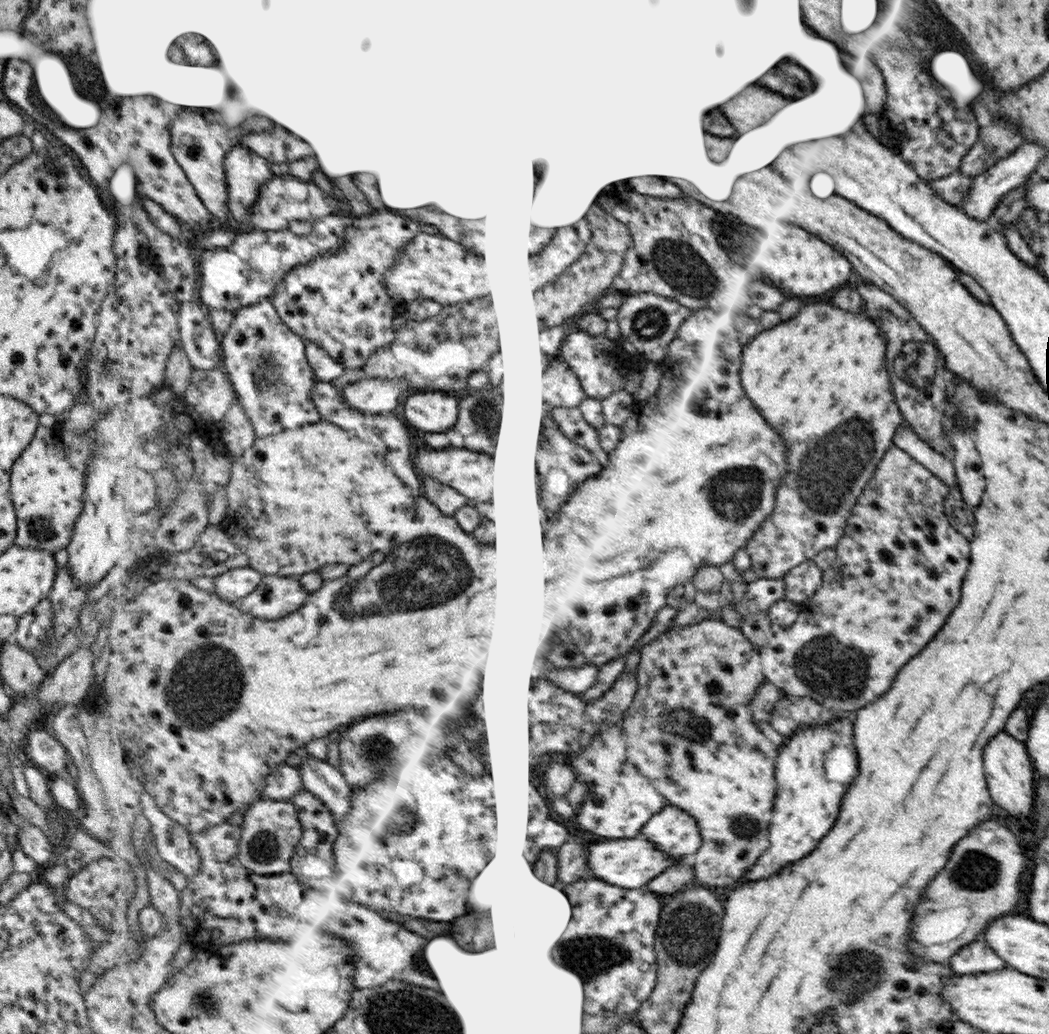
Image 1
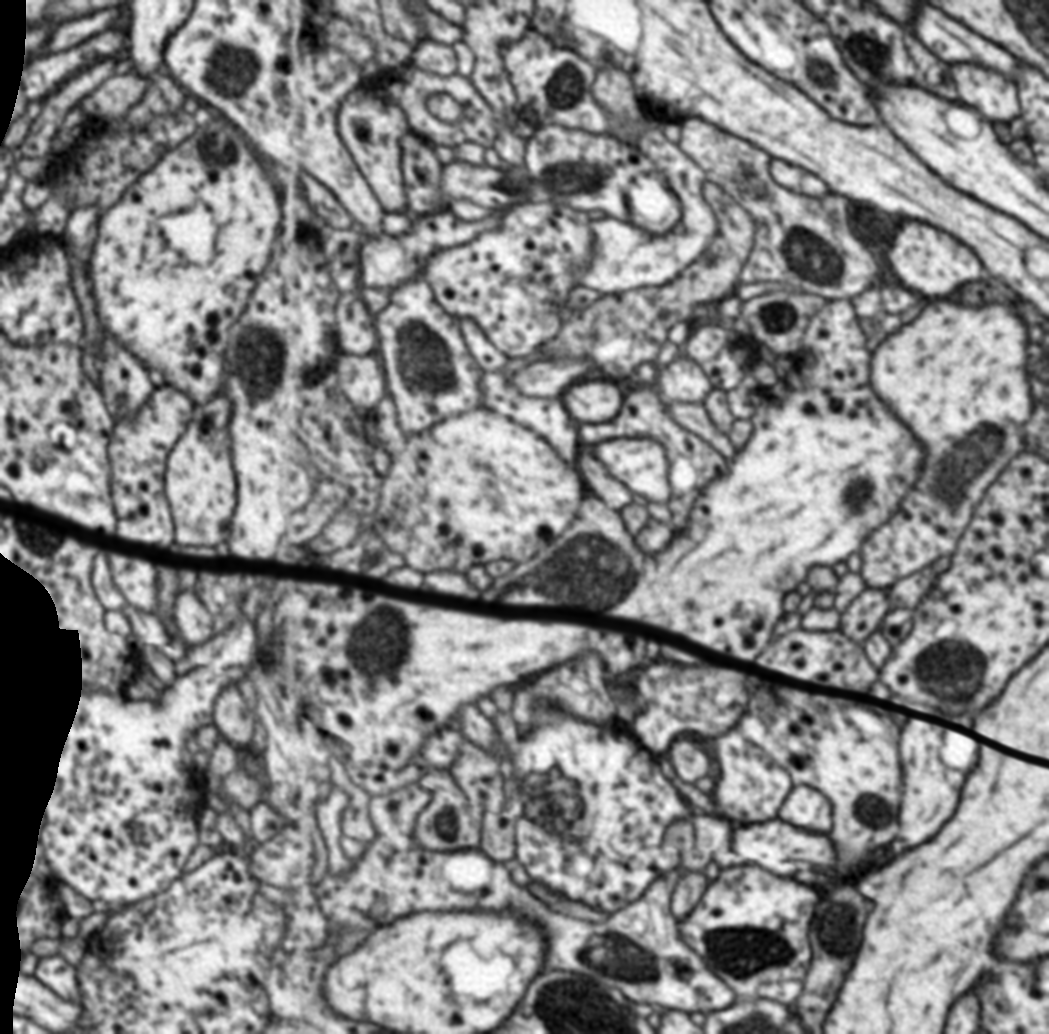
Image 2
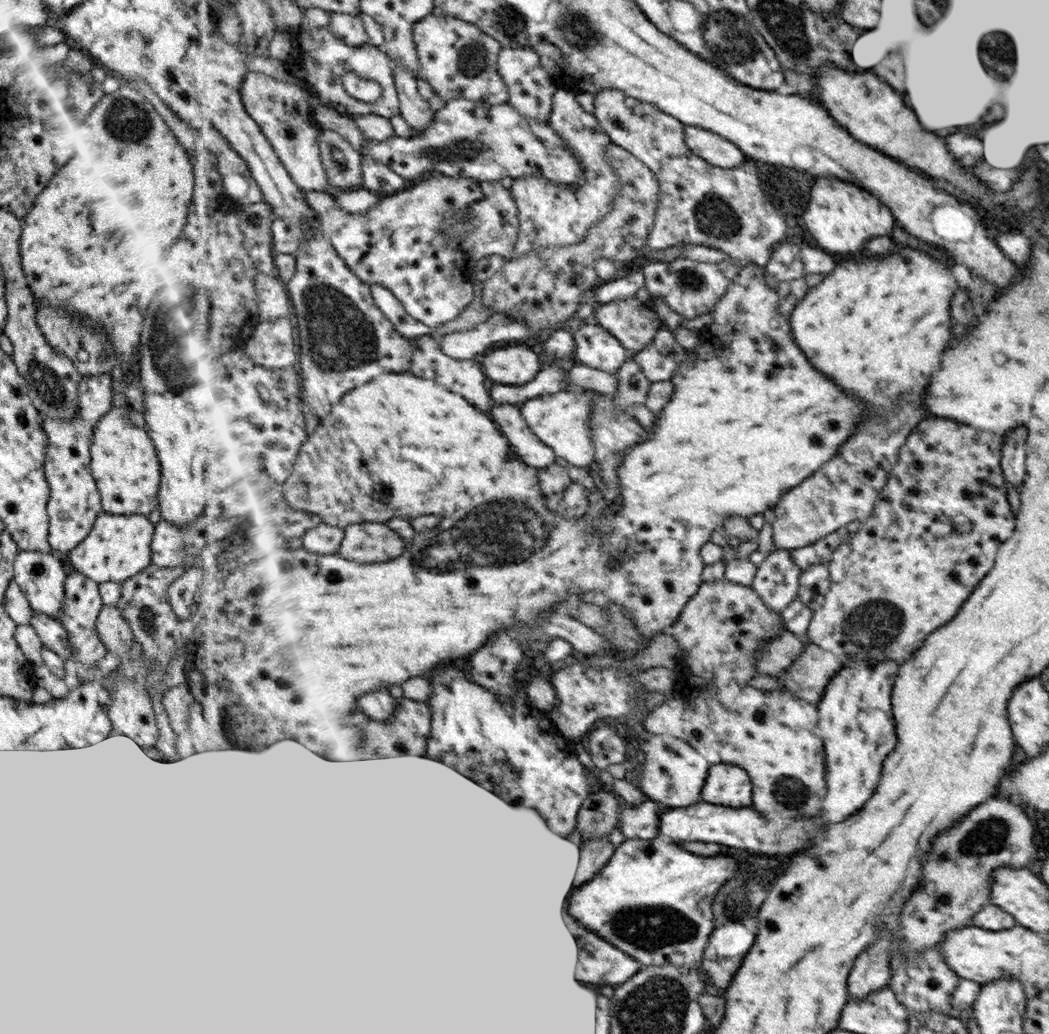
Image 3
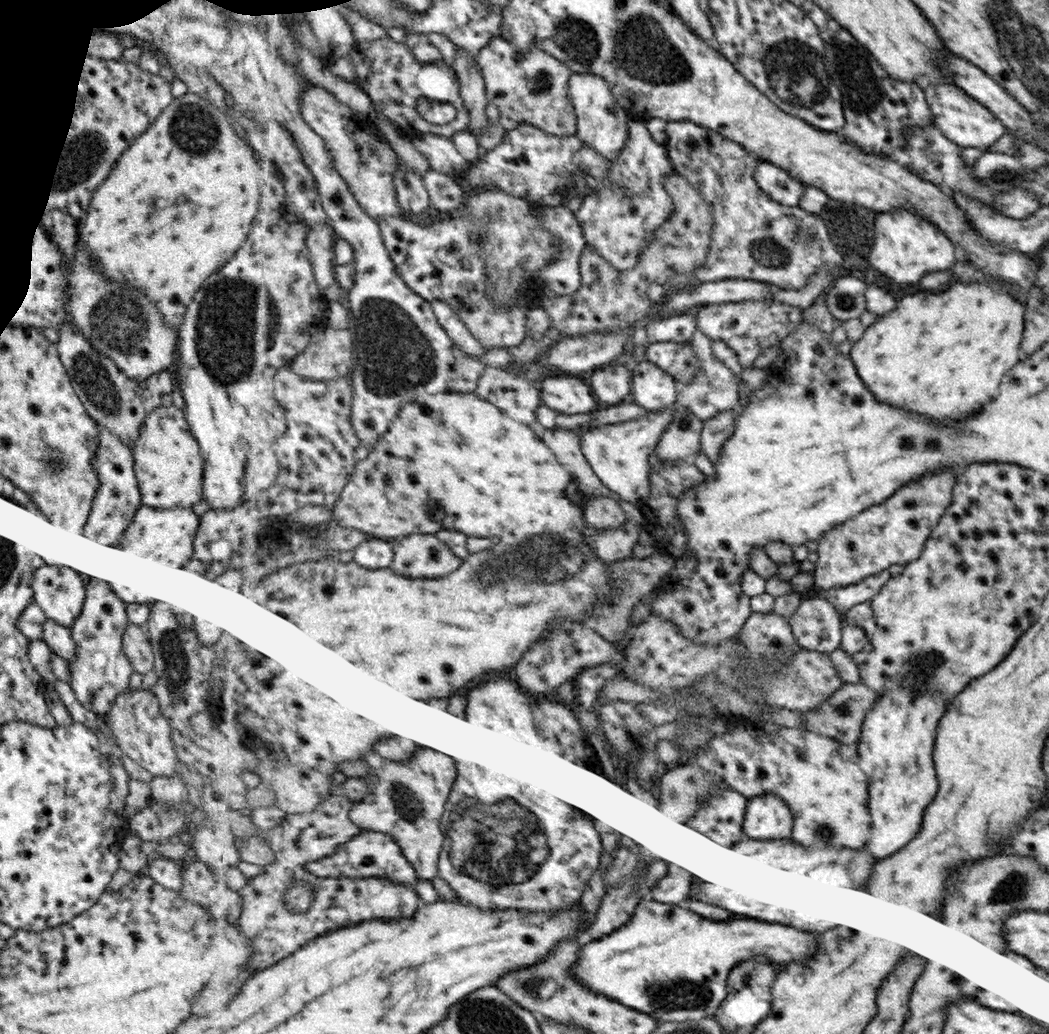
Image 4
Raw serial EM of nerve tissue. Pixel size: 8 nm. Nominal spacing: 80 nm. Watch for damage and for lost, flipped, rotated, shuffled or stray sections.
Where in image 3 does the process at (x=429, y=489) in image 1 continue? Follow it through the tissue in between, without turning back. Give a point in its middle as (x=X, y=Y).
(x=533, y=451)

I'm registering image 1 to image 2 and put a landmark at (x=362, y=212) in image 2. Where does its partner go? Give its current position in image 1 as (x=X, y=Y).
(x=198, y=229)

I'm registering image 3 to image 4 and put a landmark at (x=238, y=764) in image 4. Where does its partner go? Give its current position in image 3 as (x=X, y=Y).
(x=222, y=733)

